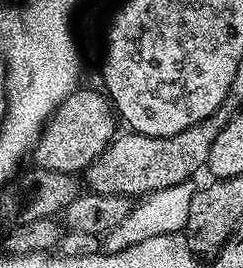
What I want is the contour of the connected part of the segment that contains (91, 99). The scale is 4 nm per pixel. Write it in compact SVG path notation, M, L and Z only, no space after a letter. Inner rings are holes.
M86 88L74 90L55 109L39 139L35 141L34 165L44 170L73 175L86 171L88 164L97 160L97 156L101 156L101 152L105 152L105 148L115 141L115 122L117 123L115 107L106 93L99 91L98 94L97 91Z

